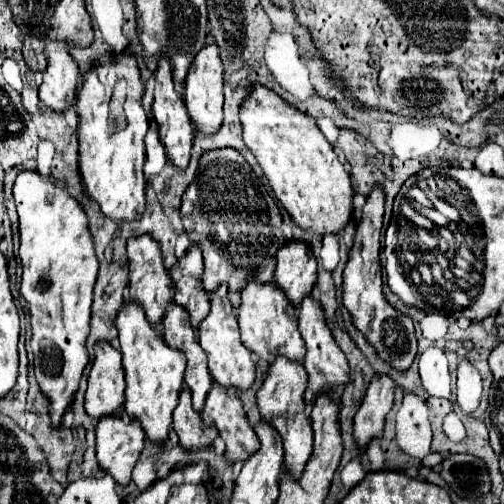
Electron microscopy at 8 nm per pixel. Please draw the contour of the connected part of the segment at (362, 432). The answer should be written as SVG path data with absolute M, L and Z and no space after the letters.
M375 375L363 403L355 415L355 439L359 447L367 447L371 437L381 437L385 415L391 411L395 381L389 375Z

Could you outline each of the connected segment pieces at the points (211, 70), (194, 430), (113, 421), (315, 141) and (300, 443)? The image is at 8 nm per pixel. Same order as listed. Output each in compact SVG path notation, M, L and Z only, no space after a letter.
M213 41L205 45L193 59L185 79L185 105L197 131L215 133L223 121L223 61L219 45Z
M183 389L179 395L179 403L173 411L173 427L179 435L179 443L185 449L197 449L197 447L205 447L211 445L217 429L215 425L205 425L201 415L193 409L191 405L191 391Z
M105 415L97 421L97 461L99 467L111 475L115 475L115 481L121 485L127 485L131 481L131 471L141 455L145 431L141 429L141 423L129 415Z
M257 83L249 87L249 93L239 107L239 119L243 125L243 141L247 149L259 161L265 177L275 191L275 197L283 203L293 221L305 229L313 229L321 237L327 233L339 233L353 215L353 185L349 173L345 171L345 165L339 161L333 145L319 131L315 119L307 113L301 113L295 105L287 103L269 87Z
M277 357L269 365L263 387L257 391L257 405L259 405L261 417L281 433L283 447L285 447L285 465L293 477L301 475L307 459L313 453L313 429L307 415L307 403L303 399L305 385L307 385L307 375L305 375L303 363L291 361L287 357Z

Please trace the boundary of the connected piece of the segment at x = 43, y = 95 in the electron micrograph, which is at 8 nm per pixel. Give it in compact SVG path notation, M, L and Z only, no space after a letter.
M65 41L47 43L47 69L43 71L43 83L39 87L39 99L53 111L61 113L71 107L77 91L79 67L69 55Z

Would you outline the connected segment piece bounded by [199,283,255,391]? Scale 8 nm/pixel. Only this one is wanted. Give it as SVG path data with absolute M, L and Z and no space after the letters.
M221 283L211 293L211 311L199 325L199 345L205 349L209 357L209 371L211 377L223 385L223 387L237 387L239 391L249 389L255 381L255 361L253 353L241 343L239 339L239 327L235 311L227 299L227 285Z

